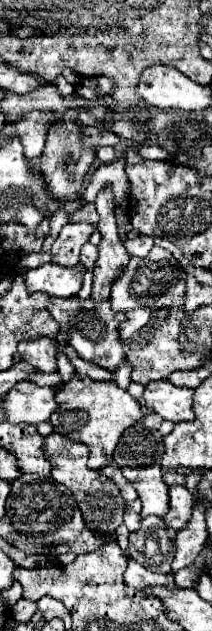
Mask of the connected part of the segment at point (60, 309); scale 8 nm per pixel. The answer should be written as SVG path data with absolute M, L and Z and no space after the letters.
M55 297L55 299L51 299L49 313L53 315L55 321L59 321L61 331L67 331L71 335L71 339L69 339L71 347L85 361L91 361L91 363L95 363L95 365L99 365L107 371L115 371L115 367L125 361L123 347L121 347L121 341L119 341L119 335L117 335L119 323L125 321L125 315L115 313L109 307L109 303L93 303L91 299L81 301L77 297L69 297L69 299Z

